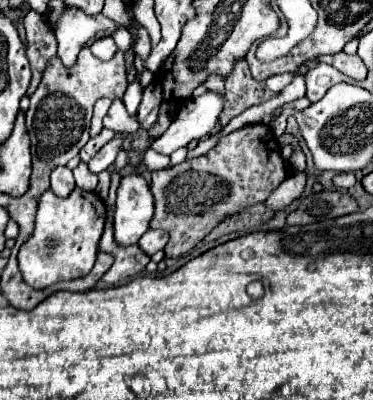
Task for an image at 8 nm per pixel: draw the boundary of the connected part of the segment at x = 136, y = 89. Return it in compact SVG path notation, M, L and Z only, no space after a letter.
M135 80L133 84L129 84L125 96L121 98L123 104L125 104L125 108L127 108L127 112L129 112L131 116L135 116L135 112L137 112L137 108L139 108L139 102L141 102L141 96L143 96L143 90L141 90L139 82Z

